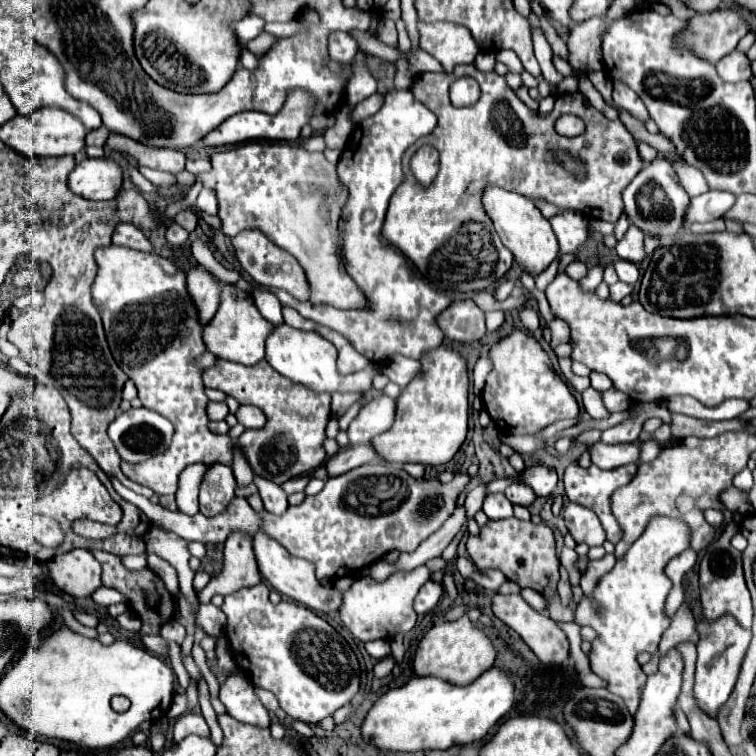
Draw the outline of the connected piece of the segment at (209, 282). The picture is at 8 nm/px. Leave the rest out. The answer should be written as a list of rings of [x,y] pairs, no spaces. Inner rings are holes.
[[[205,267],[189,269],[187,289],[199,309],[199,317],[201,317],[203,325],[207,325],[213,319],[213,315],[217,313],[217,305],[221,303],[223,287],[225,287],[225,281],[215,277],[209,269],[205,269]]]

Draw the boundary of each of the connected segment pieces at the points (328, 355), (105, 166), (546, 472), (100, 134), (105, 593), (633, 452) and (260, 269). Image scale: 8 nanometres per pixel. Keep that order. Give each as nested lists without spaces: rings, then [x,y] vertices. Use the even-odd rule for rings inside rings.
[[[287,323],[273,329],[273,333],[267,339],[267,357],[265,357],[275,371],[279,371],[283,377],[291,379],[293,383],[299,383],[303,387],[309,387],[315,393],[369,393],[373,389],[373,377],[377,369],[369,365],[363,371],[341,375],[337,369],[337,349],[333,343],[323,339],[315,331],[301,331],[293,329]]]
[[[109,157],[83,159],[69,175],[69,189],[85,199],[113,199],[123,185],[123,169]]]
[[[537,465],[537,467],[529,467],[521,473],[519,481],[523,481],[525,485],[529,485],[537,497],[549,497],[553,493],[553,489],[557,487],[557,473],[551,467],[545,465]]]
[[[101,125],[101,127],[93,129],[93,131],[89,131],[85,141],[87,141],[87,145],[97,145],[97,147],[103,147],[103,145],[105,145],[105,141],[107,141],[107,137],[109,137],[109,129],[105,129],[105,127]]]
[[[99,587],[91,599],[99,605],[99,607],[109,607],[113,603],[125,603],[125,595],[121,595],[121,591],[115,591],[115,589],[109,589],[109,587]]]
[[[595,443],[591,449],[591,461],[601,469],[615,469],[621,465],[637,463],[639,455],[641,455],[639,443],[621,443],[621,445]]]
[[[241,231],[241,235],[231,237],[237,261],[241,263],[243,271],[261,287],[275,287],[275,289],[285,289],[291,297],[295,297],[297,301],[307,301],[309,299],[309,285],[305,281],[305,273],[299,267],[297,259],[293,259],[293,255],[289,255],[287,251],[281,251],[281,247],[277,247],[271,239],[265,239],[263,231]]]

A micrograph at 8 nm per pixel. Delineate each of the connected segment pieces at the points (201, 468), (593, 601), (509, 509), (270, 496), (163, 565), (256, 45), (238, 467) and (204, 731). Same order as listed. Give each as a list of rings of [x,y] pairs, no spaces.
[[[197,463],[197,465],[185,467],[185,471],[179,475],[179,489],[175,493],[175,499],[177,499],[179,511],[183,511],[185,515],[199,513],[199,485],[201,485],[201,479],[205,477],[205,471],[207,471],[207,465]]]
[[[653,517],[643,535],[621,559],[617,559],[615,567],[597,581],[593,593],[583,595],[575,609],[575,623],[589,625],[597,631],[597,639],[591,643],[589,651],[591,671],[601,679],[607,679],[607,689],[613,695],[623,697],[631,713],[637,711],[639,695],[647,679],[637,663],[637,655],[641,651],[657,651],[659,641],[671,622],[665,615],[671,581],[665,577],[663,567],[671,557],[689,549],[689,543],[691,531],[685,521]]]
[[[503,493],[487,495],[483,501],[483,511],[489,519],[509,519],[513,517],[513,505]]]
[[[255,477],[255,483],[259,487],[259,495],[263,499],[265,509],[273,515],[283,515],[289,507],[287,505],[287,495],[283,493],[283,489],[279,485],[273,485],[267,479],[261,479],[261,477]]]
[[[147,553],[147,565],[149,569],[153,569],[165,583],[165,587],[169,587],[169,593],[173,597],[177,597],[177,591],[179,591],[179,581],[177,581],[177,571],[167,563],[163,561],[161,557],[153,555],[153,553]]]
[[[261,33],[259,37],[255,37],[255,39],[251,39],[251,41],[247,43],[247,49],[249,49],[253,55],[259,57],[259,53],[265,53],[265,51],[273,45],[273,41],[275,41],[273,35],[269,35],[269,33]]]
[[[233,449],[233,475],[237,479],[237,487],[243,489],[253,481],[253,471],[249,467],[249,463],[245,461],[245,457],[241,455],[241,451]]]
[[[185,713],[185,715],[181,715],[175,721],[175,727],[173,727],[175,741],[181,741],[187,735],[193,735],[193,733],[195,735],[203,735],[203,737],[209,735],[209,727],[207,727],[203,715],[197,715],[197,713]]]

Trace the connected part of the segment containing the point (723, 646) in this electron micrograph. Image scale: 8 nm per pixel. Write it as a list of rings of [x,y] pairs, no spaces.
[[[725,615],[717,623],[700,621],[697,628],[700,634],[700,640],[697,644],[699,657],[697,657],[697,673],[695,673],[693,695],[695,695],[697,707],[703,713],[707,713],[711,719],[717,719],[719,707],[725,705],[725,701],[729,699],[729,695],[735,687],[743,655],[749,647],[749,641],[751,641],[751,631],[741,629],[737,625],[737,621],[729,615]]]

